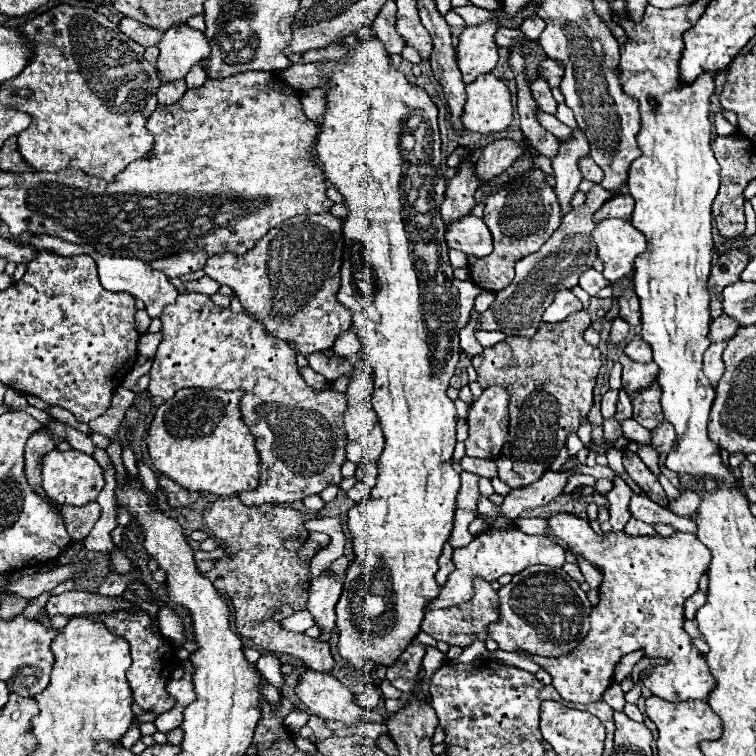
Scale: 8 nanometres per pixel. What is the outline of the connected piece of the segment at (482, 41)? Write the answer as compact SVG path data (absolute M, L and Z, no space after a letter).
M527 1L523 9L515 17L507 17L505 7L491 11L491 19L465 27L465 31L459 37L457 45L457 65L463 73L463 81L471 83L479 75L493 71L497 65L497 43L495 33L499 27L517 29L527 17L535 15L539 11L539 5L535 1Z

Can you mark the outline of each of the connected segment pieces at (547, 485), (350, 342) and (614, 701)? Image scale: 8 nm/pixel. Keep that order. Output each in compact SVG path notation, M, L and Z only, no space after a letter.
M547 471L547 473L543 473L543 477L539 481L535 481L529 487L511 489L505 495L505 501L501 505L491 503L487 497L479 497L479 513L483 517L491 517L491 519L495 519L495 517L517 519L523 511L547 505L551 499L561 495L567 485L567 477L569 477L569 473L565 473L565 471L561 471L561 473Z
M349 329L347 333L343 333L343 337L339 337L335 341L335 345L333 345L333 351L337 355L341 355L341 357L351 357L359 349L361 349L361 339L359 339L359 335L353 329Z
M615 681L615 683L605 691L603 701L605 701L605 703L609 703L615 711L623 709L623 705L625 705L625 697L623 697L623 689L621 689L621 685L619 685L617 681Z

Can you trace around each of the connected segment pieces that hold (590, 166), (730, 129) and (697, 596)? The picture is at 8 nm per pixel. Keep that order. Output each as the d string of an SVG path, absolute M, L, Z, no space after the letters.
M589 155L579 161L579 171L583 173L583 179L589 179L593 183L599 183L603 179L603 171L597 167L597 163Z
M717 111L717 113L715 113L713 121L715 121L715 131L717 131L717 135L721 135L721 137L737 135L737 127L733 127L733 125L723 117L723 113L721 113L721 111Z
M697 589L697 591L685 601L685 617L687 617L687 619L695 619L695 613L697 613L697 609L705 603L705 599L707 599L707 591Z

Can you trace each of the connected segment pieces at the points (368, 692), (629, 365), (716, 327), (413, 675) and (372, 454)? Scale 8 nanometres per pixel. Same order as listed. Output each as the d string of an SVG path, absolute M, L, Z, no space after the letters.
M365 689L363 693L357 695L357 703L363 705L363 709L375 709L377 703L379 703L379 699L381 699L381 695L375 689Z
M623 355L619 357L619 363L623 365L623 387L627 389L629 395L655 381L655 373L657 373L655 363L637 363Z
M721 315L721 317L717 317L717 319L711 321L711 329L709 329L707 337L709 337L711 343L721 343L721 341L731 339L737 329L739 329L739 325L731 317Z
M409 645L401 657L387 667L385 677L403 693L413 693L415 685L417 685L417 673L421 669L421 659L425 655L425 647L419 645Z
M375 425L375 429L361 439L361 443L363 443L363 447L365 447L367 457L369 457L371 461L377 461L379 453L383 451L383 435L381 435L379 425Z

